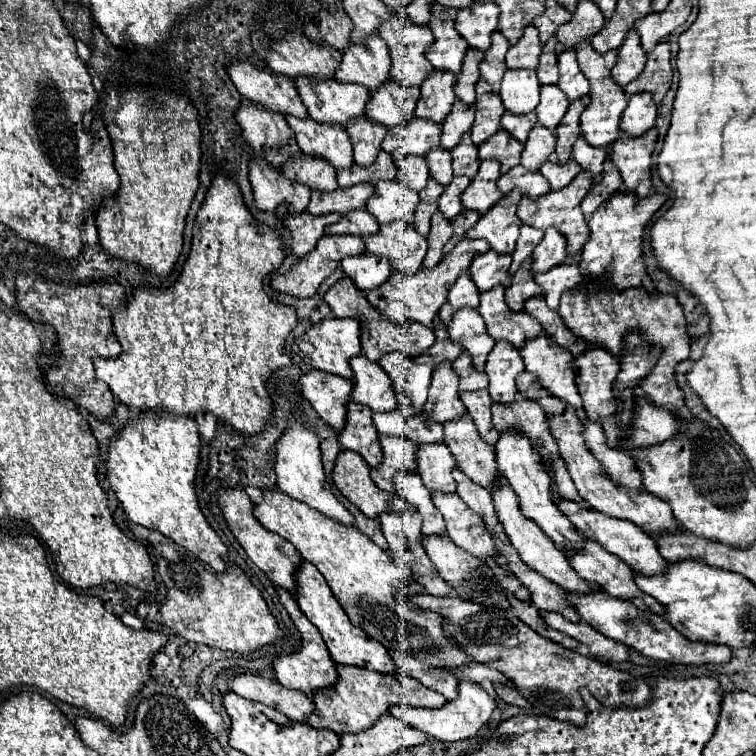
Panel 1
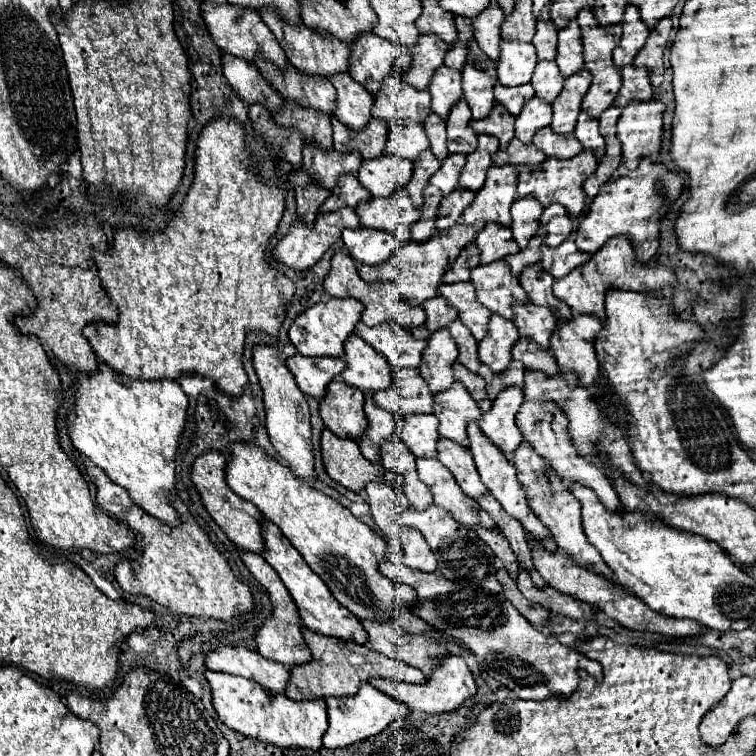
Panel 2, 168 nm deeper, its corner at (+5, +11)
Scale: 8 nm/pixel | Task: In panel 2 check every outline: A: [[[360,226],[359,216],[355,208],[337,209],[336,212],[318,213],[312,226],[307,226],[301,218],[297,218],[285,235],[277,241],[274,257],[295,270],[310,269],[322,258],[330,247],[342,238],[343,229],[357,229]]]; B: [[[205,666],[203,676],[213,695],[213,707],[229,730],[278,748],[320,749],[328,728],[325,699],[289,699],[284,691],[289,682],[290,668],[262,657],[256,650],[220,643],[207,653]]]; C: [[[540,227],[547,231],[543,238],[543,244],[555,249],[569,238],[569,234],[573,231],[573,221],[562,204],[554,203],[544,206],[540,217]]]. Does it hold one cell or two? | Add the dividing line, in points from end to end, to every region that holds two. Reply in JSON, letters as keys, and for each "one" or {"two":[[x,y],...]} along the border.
{"A":"one","B":{"two":[[207,669],[245,676],[270,692],[283,693]]},"C":"one"}

